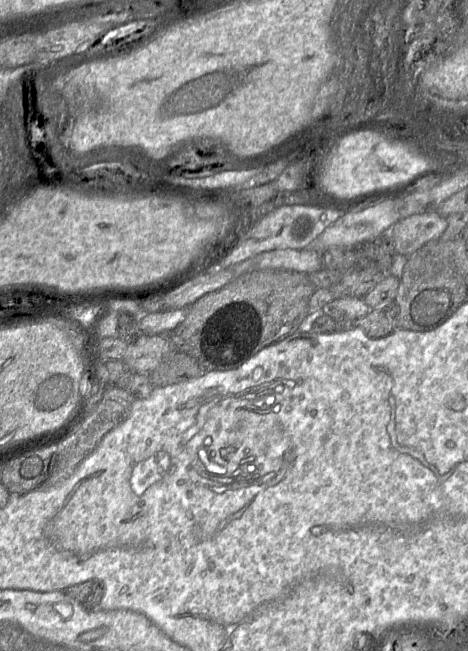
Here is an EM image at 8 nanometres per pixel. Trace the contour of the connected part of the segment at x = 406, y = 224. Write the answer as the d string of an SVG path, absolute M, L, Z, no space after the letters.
M437 211L418 213L400 219L390 229L397 254L409 257L427 242L440 239L447 227L447 218Z

